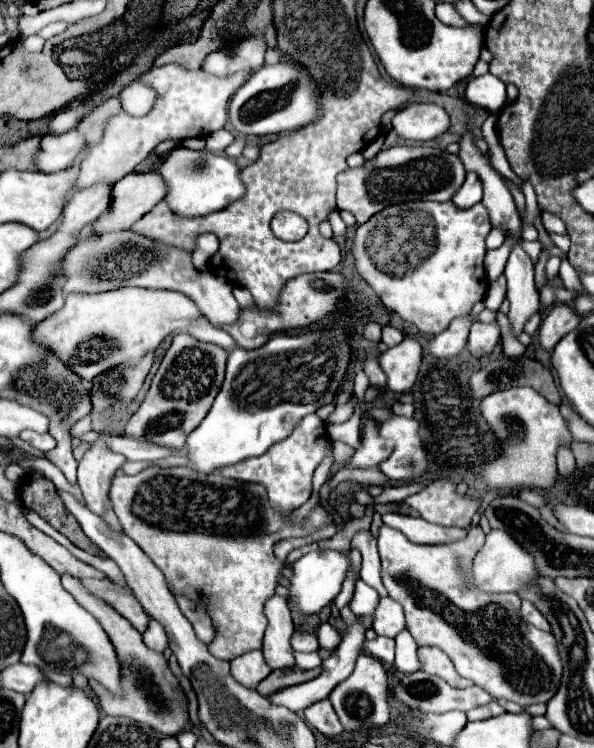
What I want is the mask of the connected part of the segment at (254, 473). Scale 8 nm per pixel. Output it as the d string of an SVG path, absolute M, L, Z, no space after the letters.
M310 414L294 428L294 432L286 440L274 444L260 458L248 458L246 462L224 468L222 476L234 478L238 482L262 484L268 492L268 500L270 500L270 506L274 508L274 512L290 514L310 498L312 474L318 468L318 464L326 458L328 448L330 448L330 438L326 434L322 420L316 414Z

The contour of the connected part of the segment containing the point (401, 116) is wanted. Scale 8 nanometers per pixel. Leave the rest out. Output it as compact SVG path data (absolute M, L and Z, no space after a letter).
M408 102L404 108L398 108L394 118L392 118L392 128L398 136L406 140L432 140L448 130L450 118L444 112L444 108L436 104L422 104L422 102Z

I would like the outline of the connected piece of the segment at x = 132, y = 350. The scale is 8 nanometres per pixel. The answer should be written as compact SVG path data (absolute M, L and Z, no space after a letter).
M118 288L100 294L72 292L66 296L64 308L40 322L30 336L34 344L66 362L76 376L92 380L116 364L136 364L168 334L186 332L188 324L198 316L196 304L188 296L172 290Z

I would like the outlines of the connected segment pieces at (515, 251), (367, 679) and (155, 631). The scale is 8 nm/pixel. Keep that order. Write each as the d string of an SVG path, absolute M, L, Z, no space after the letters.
M518 242L510 252L504 276L508 280L506 296L514 298L514 302L510 302L508 320L512 334L518 338L524 332L524 324L530 320L530 316L538 312L540 304L538 292L534 288L534 266Z
M358 656L354 672L330 692L330 702L346 732L384 726L390 718L390 708L388 708L388 680L382 662L372 656Z
M150 620L150 626L148 626L148 630L146 630L142 636L144 636L144 644L146 644L148 648L152 648L154 652L164 654L164 652L168 650L166 632L164 632L164 628L162 628L156 620Z

